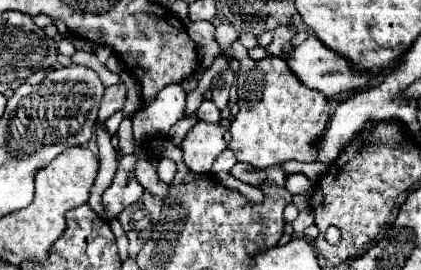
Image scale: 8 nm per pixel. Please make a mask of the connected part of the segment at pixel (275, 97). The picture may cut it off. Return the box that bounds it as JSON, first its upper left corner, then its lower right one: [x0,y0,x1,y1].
[187,21,329,169]

